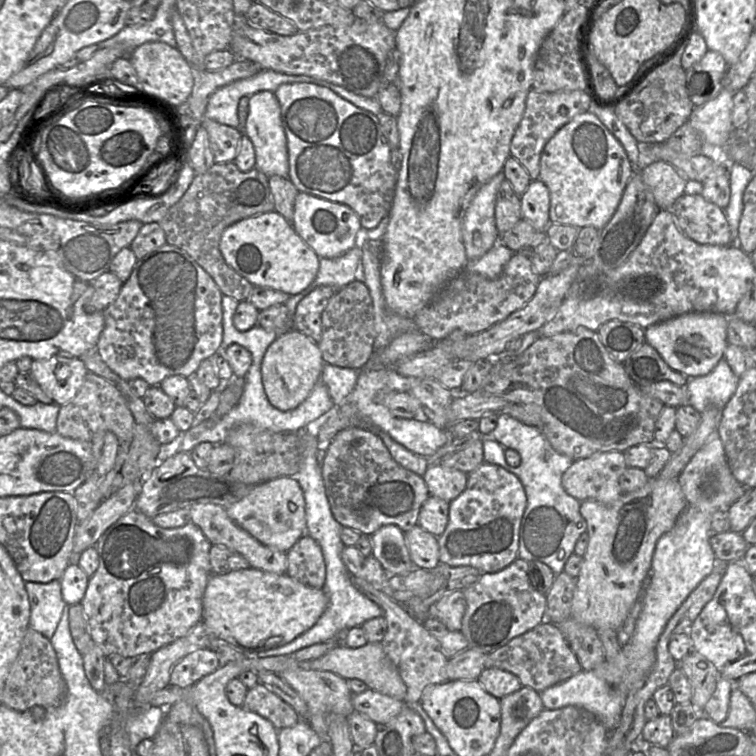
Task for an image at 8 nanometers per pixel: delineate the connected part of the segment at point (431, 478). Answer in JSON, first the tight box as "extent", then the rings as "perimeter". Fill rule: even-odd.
{"extent":[423,462,468,502],"perimeter":[[[432,462],[423,475],[423,479],[430,495],[451,502],[465,490],[468,474],[443,467],[438,462]]]}

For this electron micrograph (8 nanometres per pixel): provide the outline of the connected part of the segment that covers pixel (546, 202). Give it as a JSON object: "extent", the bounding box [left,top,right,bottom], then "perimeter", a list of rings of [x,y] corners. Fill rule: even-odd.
{"extent":[520,180,550,231],"perimeter":[[[531,180],[526,191],[520,196],[521,213],[536,231],[545,231],[550,223],[550,192],[540,180]]]}

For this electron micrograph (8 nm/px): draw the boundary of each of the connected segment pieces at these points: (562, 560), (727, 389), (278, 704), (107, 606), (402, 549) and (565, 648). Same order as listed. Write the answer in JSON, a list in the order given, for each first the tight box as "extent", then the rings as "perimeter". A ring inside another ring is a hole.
[{"extent":[483,411,587,575],"perimeter":[[[503,411],[498,413],[496,427],[490,436],[483,439],[483,456],[485,462],[515,474],[525,489],[527,504],[520,524],[518,558],[542,562],[555,575],[564,571],[579,536],[587,530],[587,523],[580,513],[581,502],[567,494],[562,486],[562,475],[574,460],[554,450],[538,427],[525,424]],[[506,448],[519,453],[521,462],[518,466],[507,463]]]},{"extent":[685,357,738,413],"perimeter":[[[723,357],[708,374],[688,379],[685,387],[688,404],[699,413],[711,405],[723,409],[733,396],[738,382],[737,375]]]},{"extent":[242,682,300,730],"perimeter":[[[260,682],[248,689],[242,707],[266,718],[277,730],[291,727],[300,720],[291,705]]]},{"extent":[80,507,213,659],"perimeter":[[[134,507],[101,535],[95,545],[99,566],[89,578],[80,604],[87,620],[91,641],[102,650],[105,659],[113,654],[128,658],[152,654],[187,635],[202,620],[203,594],[213,574],[209,562],[211,546],[194,523],[178,528],[161,528]]]},{"extent":[372,525,415,575],"perimeter":[[[384,525],[372,538],[372,555],[388,575],[406,574],[415,567],[406,544],[405,533],[395,525]]]},{"extent":[485,621,582,693],"perimeter":[[[543,621],[530,631],[510,640],[487,655],[485,668],[499,668],[516,675],[522,686],[541,693],[578,674],[582,668],[557,626]]]}]

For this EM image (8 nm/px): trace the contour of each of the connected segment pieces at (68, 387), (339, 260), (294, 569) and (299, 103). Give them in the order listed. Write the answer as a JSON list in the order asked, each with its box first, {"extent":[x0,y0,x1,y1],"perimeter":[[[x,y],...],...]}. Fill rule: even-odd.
[{"extent":[30,357,88,406],"perimeter":[[[57,357],[32,361],[30,374],[42,390],[62,406],[80,390],[88,370],[81,358]]]},{"extent":[314,245,361,290],"perimeter":[[[360,245],[354,246],[336,258],[320,258],[314,284],[331,286],[335,290],[339,290],[353,281],[361,281],[361,259]]]},{"extent":[287,534,326,589],"perimeter":[[[304,534],[287,552],[287,575],[316,589],[323,589],[326,565],[319,544]]]},{"extent":[274,83,398,230],"perimeter":[[[314,83],[282,84],[274,94],[280,104],[287,139],[288,178],[294,186],[299,192],[349,206],[358,215],[362,230],[377,227],[384,217],[389,216],[398,175],[391,162],[391,148],[378,117],[343,99],[331,89]]]}]

